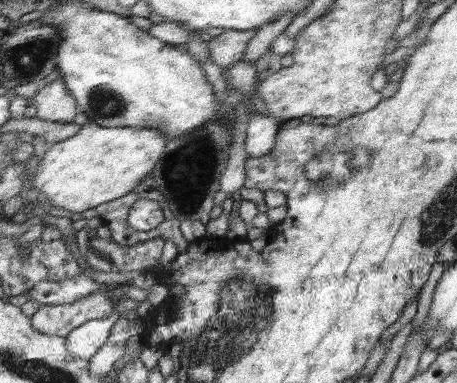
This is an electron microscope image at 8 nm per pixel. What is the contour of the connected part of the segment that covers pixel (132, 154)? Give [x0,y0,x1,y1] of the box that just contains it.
[30,123,168,213]

